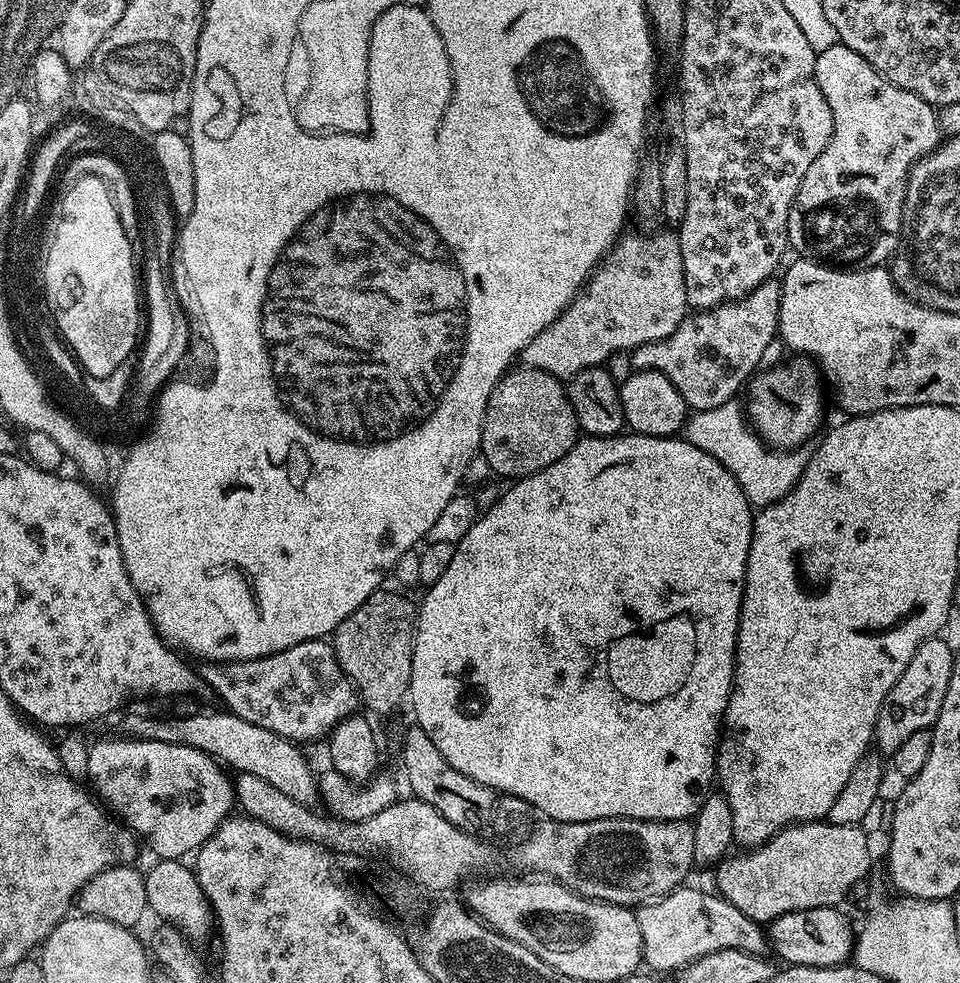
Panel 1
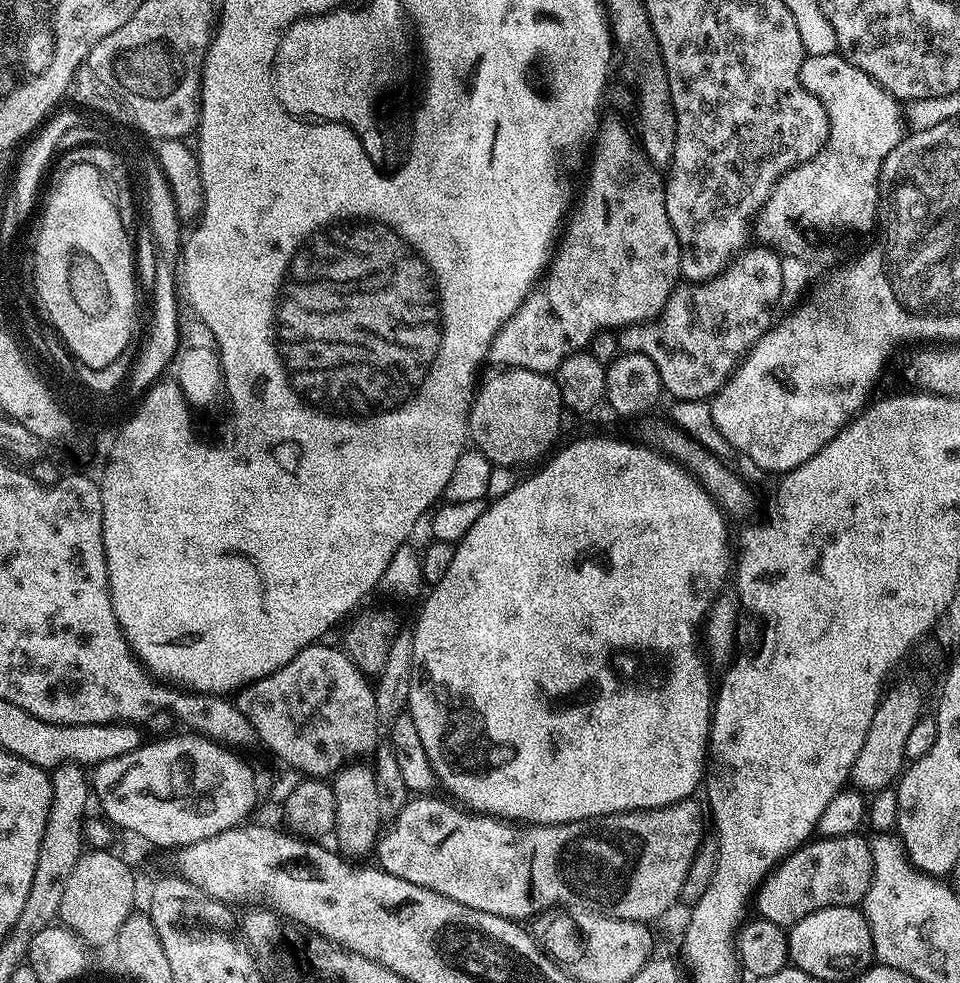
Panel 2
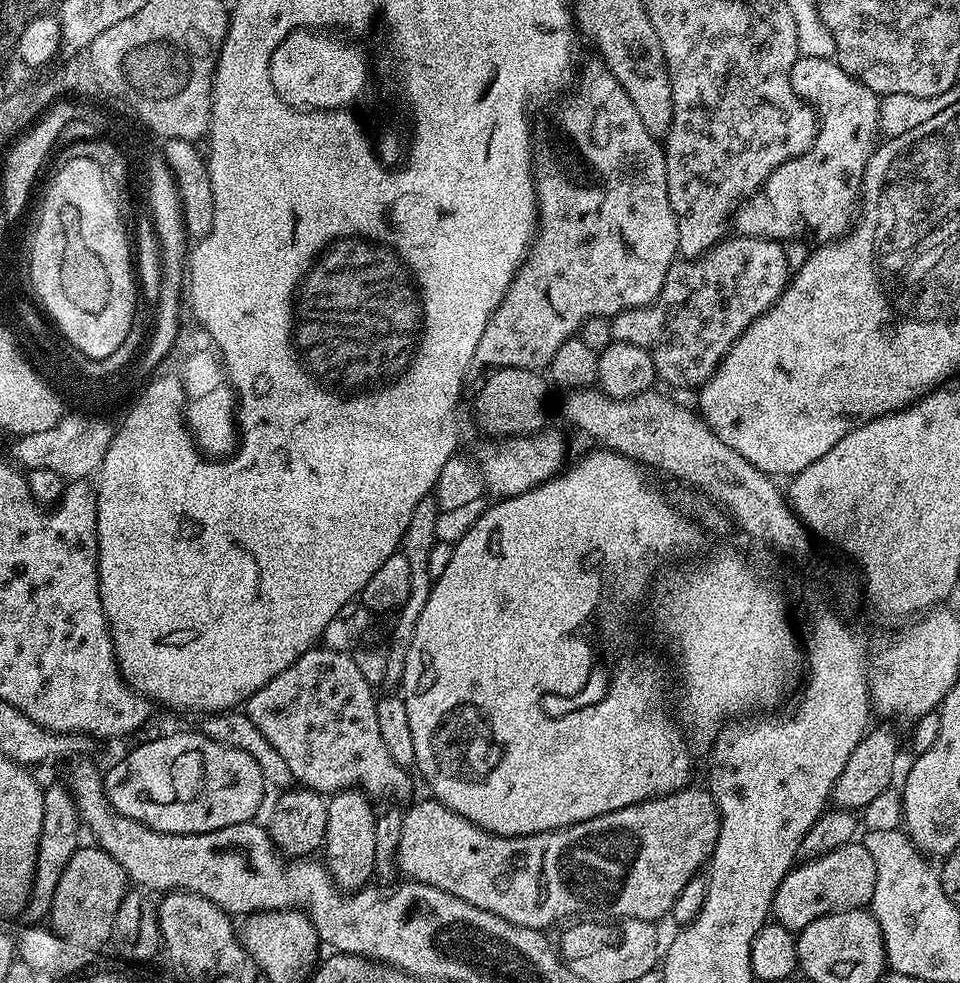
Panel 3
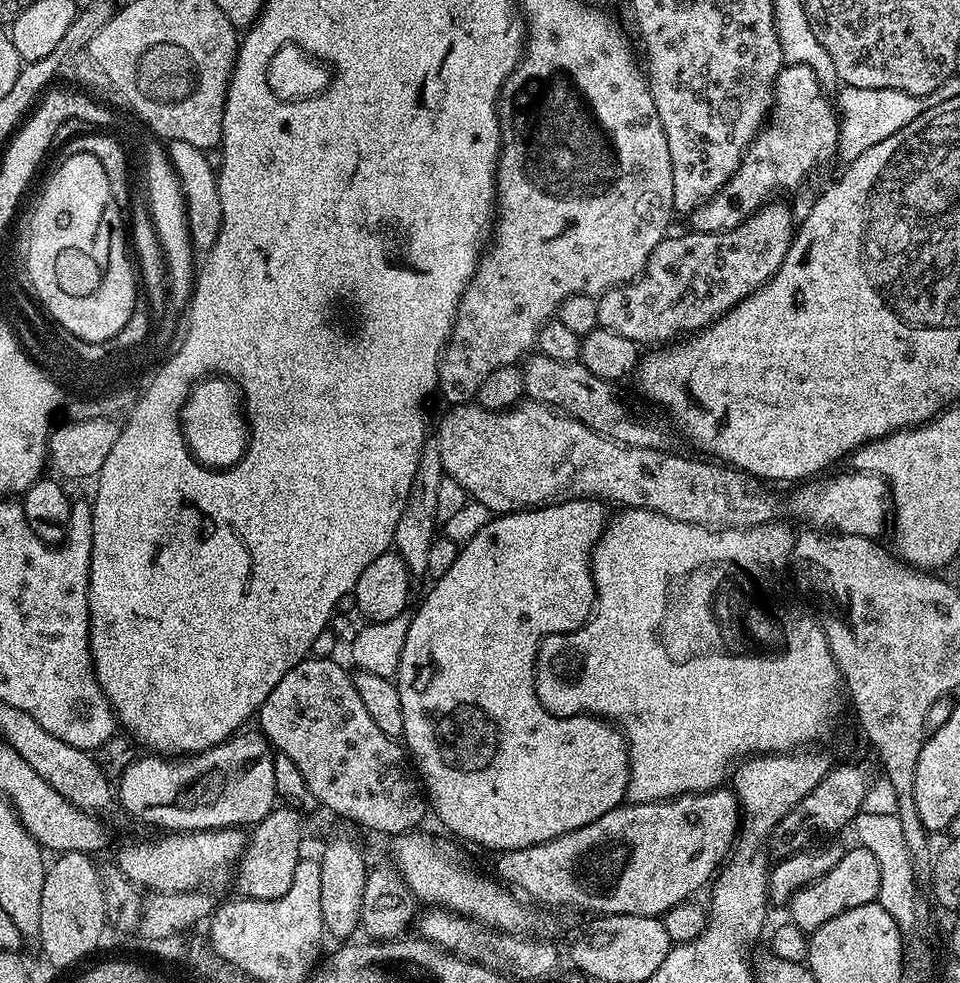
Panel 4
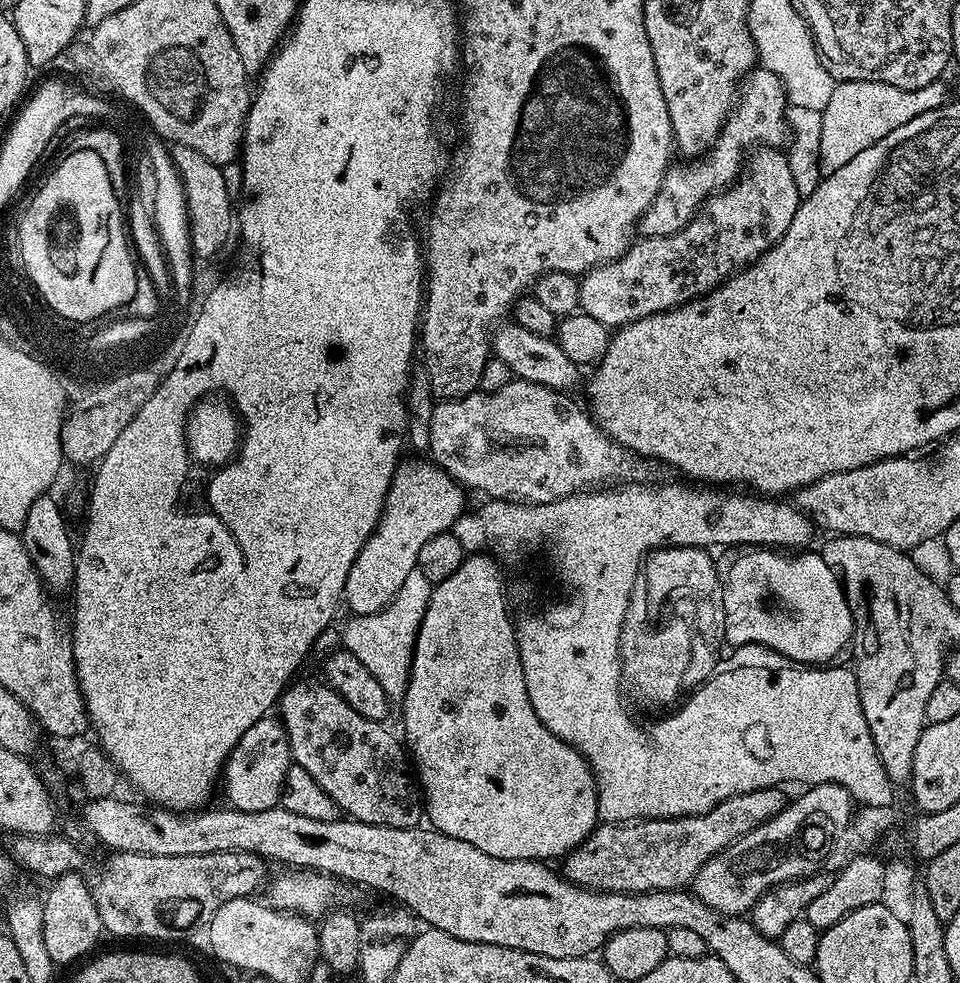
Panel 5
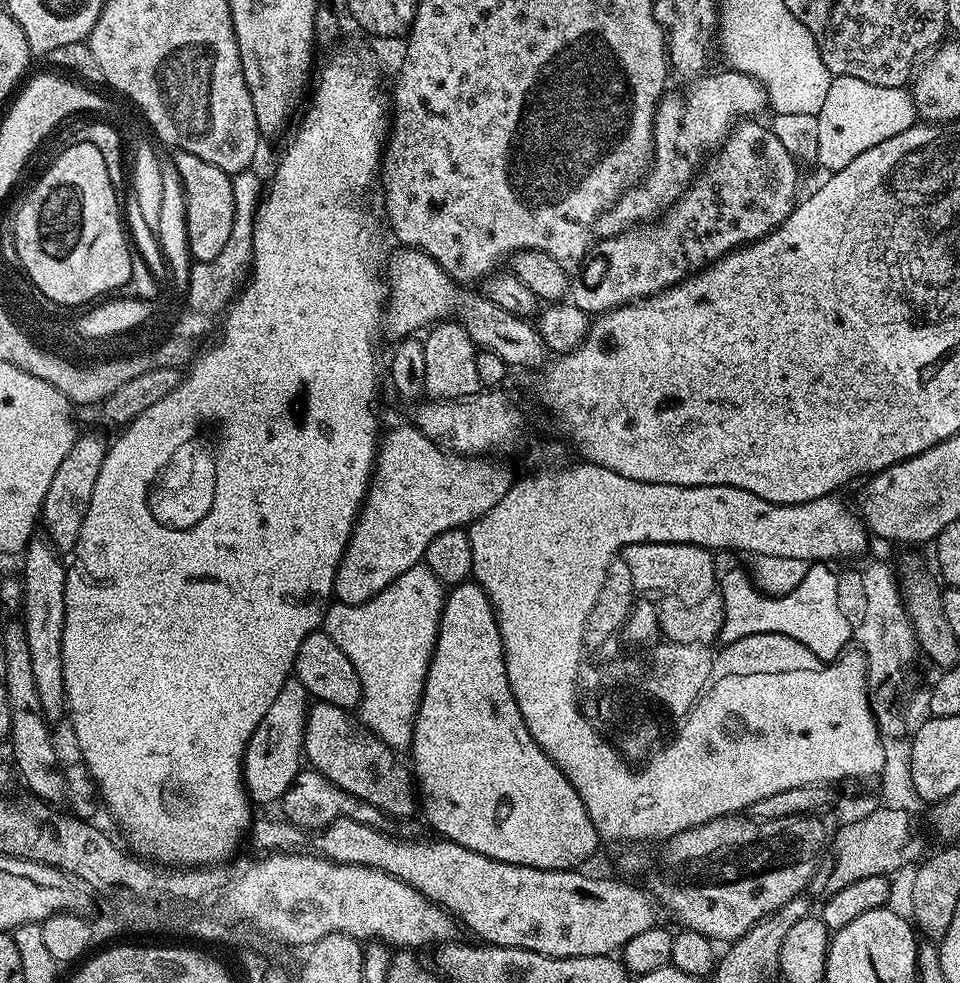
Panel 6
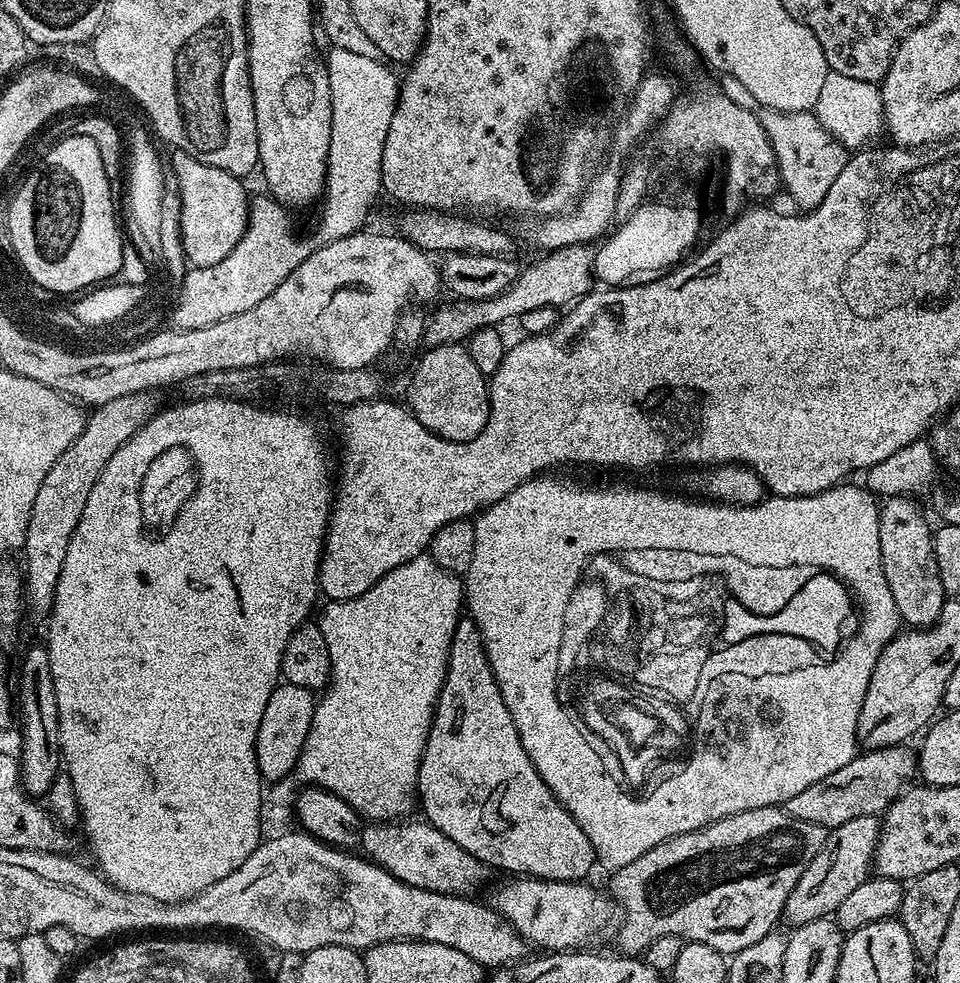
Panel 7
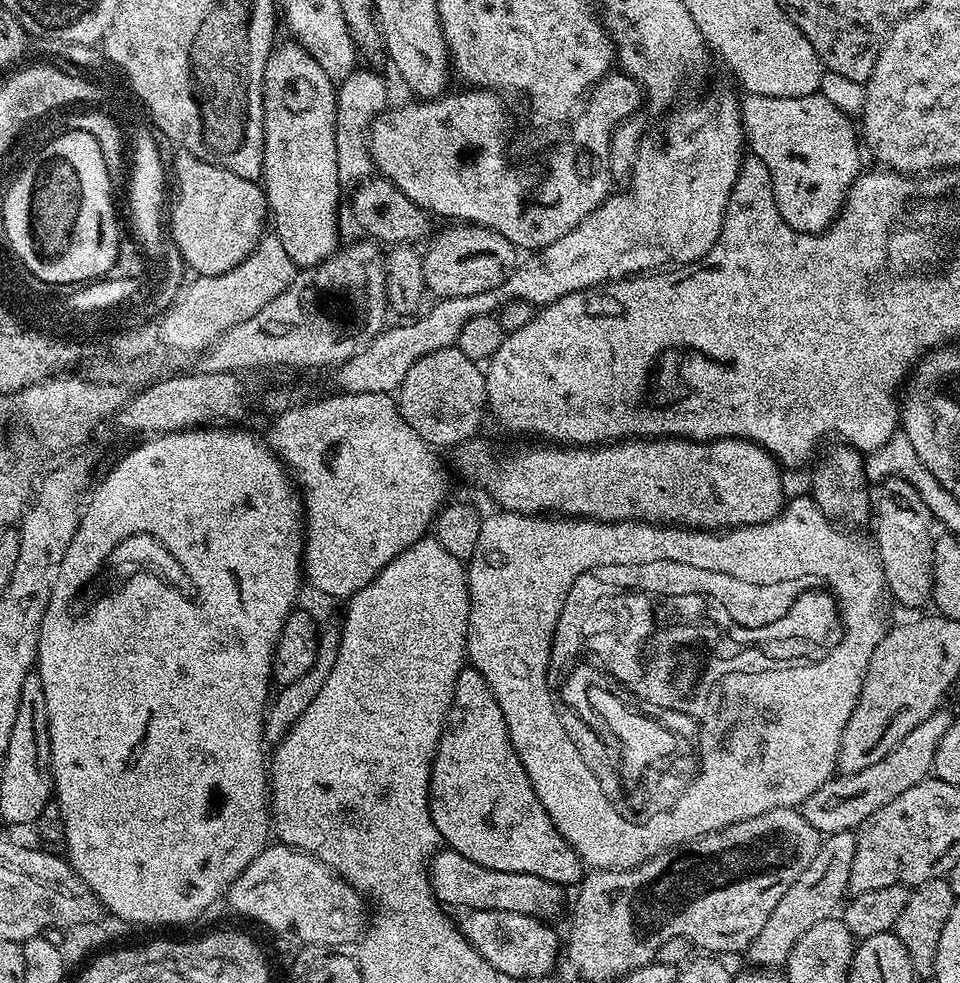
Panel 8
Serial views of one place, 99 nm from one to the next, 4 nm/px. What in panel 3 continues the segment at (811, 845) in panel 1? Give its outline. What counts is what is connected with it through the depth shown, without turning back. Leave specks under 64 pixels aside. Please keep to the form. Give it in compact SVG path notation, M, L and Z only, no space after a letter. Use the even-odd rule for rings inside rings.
M863 842L838 846L838 850L797 863L784 875L772 899L771 915L775 923L798 934L823 916L867 909L874 896L874 886L874 859Z

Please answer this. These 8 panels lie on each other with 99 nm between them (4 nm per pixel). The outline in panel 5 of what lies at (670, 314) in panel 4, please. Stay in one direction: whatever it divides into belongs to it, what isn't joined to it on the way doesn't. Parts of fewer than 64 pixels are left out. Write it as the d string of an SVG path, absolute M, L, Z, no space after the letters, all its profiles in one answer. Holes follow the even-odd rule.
M774 146L759 147L743 161L742 171L736 179L727 188L709 195L699 212L682 230L665 236L637 239L617 260L610 260L583 273L579 277L579 311L596 318L607 329L615 330L655 312L668 312L681 304L697 300L724 283L733 272L739 272L745 265L753 264L759 256L766 255L782 239L786 230L790 230L790 222L794 222L800 202L787 155Z

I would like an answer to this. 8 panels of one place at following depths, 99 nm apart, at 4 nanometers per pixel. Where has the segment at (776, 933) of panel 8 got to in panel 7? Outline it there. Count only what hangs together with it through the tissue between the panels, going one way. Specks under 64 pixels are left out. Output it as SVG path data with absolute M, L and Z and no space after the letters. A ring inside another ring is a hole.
M863 816L862 818L850 818L850 822L842 822L842 826L831 829L824 837L822 850L814 854L814 859L810 861L810 866L802 870L802 878L798 878L798 886L790 890L790 898L786 898L783 919L789 920L789 925L799 926L811 920L823 920L831 917L842 906L842 901L849 896L853 890L862 886L862 882L868 879L873 871L872 856L876 852L876 843L880 837L881 821L874 816Z

